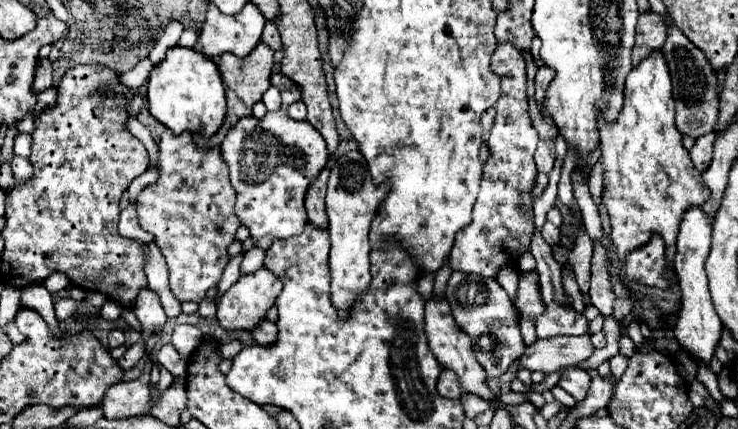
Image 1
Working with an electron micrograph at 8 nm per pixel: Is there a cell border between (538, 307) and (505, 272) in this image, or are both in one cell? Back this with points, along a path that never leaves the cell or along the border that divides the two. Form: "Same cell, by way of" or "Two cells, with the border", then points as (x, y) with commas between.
Two cells, with the border (513, 302), (517, 299), (519, 276), (521, 275), (521, 273)

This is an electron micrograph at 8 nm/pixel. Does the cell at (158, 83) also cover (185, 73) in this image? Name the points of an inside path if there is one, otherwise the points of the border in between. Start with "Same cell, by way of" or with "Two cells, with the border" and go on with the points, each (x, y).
Same cell, by way of (171, 76)

